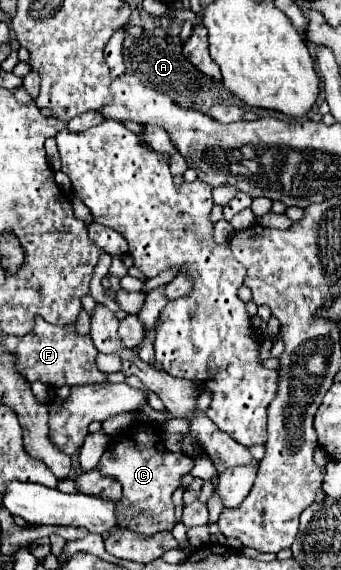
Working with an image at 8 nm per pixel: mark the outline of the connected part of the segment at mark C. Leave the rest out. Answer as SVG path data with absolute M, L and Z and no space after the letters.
M137 426L137 428L127 430L125 434L121 434L111 444L111 448L105 450L97 468L103 474L113 476L121 482L121 486L123 486L121 502L127 502L127 506L135 506L135 510L137 510L135 514L139 514L139 518L127 518L127 526L123 526L123 528L131 528L145 536L151 536L161 530L173 530L173 526L175 526L173 508L175 506L171 502L171 494L179 486L181 476L191 472L191 458L187 454L169 452L165 448L161 436L153 428Z

